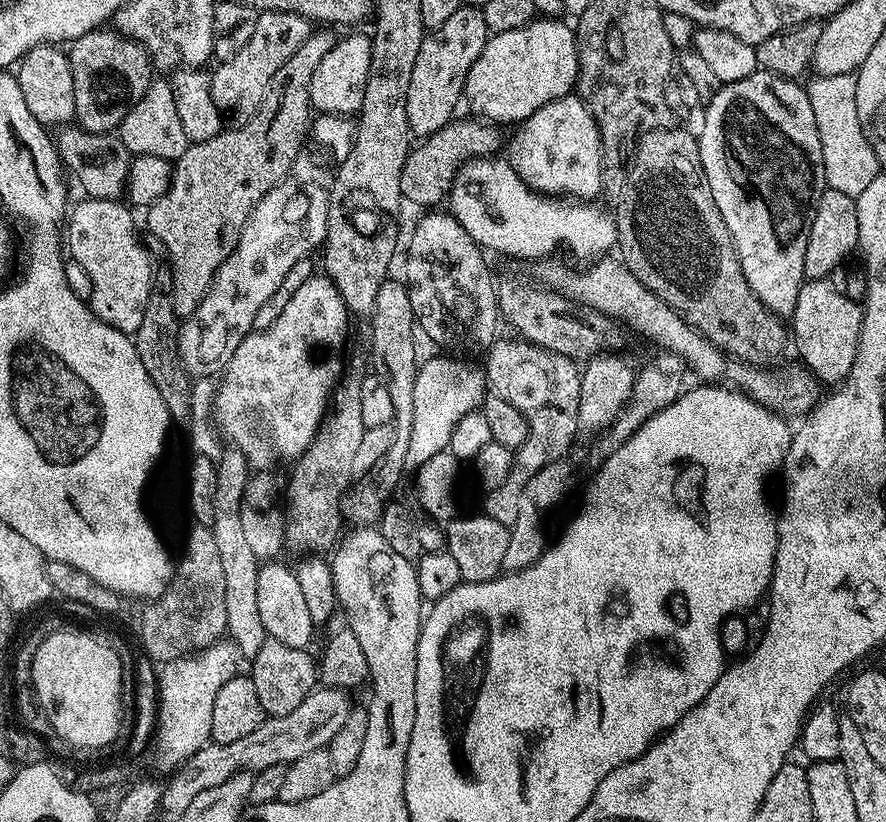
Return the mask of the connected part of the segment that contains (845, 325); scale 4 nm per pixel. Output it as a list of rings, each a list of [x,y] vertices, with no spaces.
[[[828,278],[805,279],[804,285],[798,290],[798,302],[790,317],[794,348],[800,351],[799,359],[803,367],[825,385],[836,383],[839,385],[852,375],[864,317],[861,305],[857,301],[855,304],[842,289],[835,288],[832,282]]]

